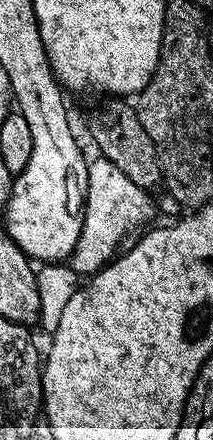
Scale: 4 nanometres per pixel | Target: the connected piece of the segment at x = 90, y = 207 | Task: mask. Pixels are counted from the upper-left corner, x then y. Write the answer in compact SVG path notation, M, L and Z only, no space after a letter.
M103 159L97 162L97 165L92 163L88 166L84 222L70 258L71 269L79 275L91 275L103 269L115 256L116 250L125 244L124 236L134 232L143 221L148 221L152 217L149 190L138 187L138 183L122 175L122 171L118 171L114 163Z

